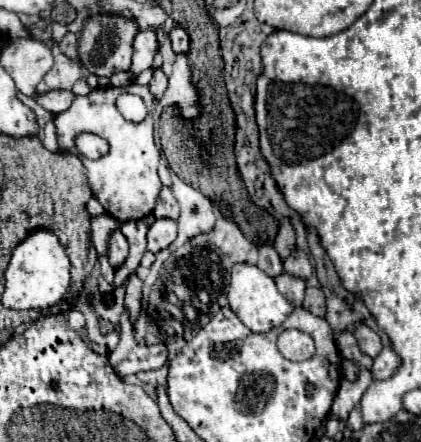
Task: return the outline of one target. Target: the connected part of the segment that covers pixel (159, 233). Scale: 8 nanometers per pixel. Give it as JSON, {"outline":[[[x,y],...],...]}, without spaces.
{"outline":[[[156,219],[148,229],[148,251],[158,253],[166,249],[174,239],[176,239],[176,221]]]}

